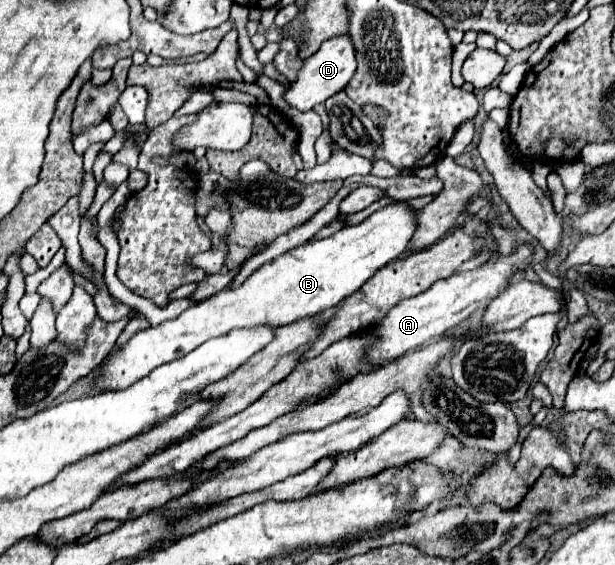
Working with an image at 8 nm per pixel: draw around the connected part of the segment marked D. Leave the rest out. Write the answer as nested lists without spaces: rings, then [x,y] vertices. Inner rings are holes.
[[[341,34],[341,36],[335,36],[327,42],[323,42],[323,46],[309,60],[305,60],[301,74],[297,76],[295,82],[291,82],[289,90],[285,92],[287,104],[305,112],[305,110],[313,110],[317,104],[323,104],[327,98],[341,92],[357,70],[355,54],[357,54],[357,50],[355,50],[349,34]]]

